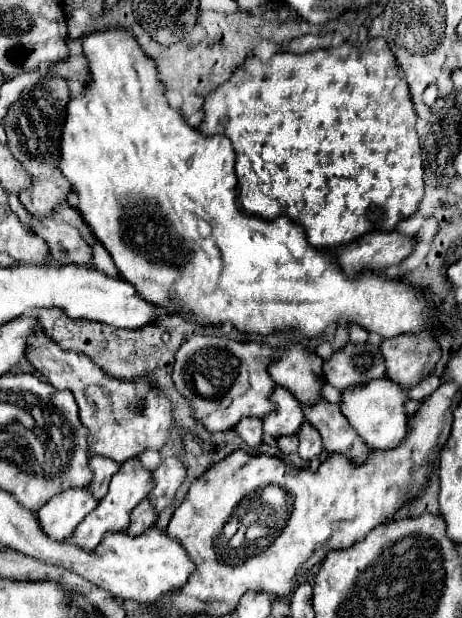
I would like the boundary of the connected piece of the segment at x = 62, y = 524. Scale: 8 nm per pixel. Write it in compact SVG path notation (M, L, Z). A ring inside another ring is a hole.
M68 489L50 499L36 517L44 533L54 541L64 541L96 505L98 501L90 497L88 489Z

